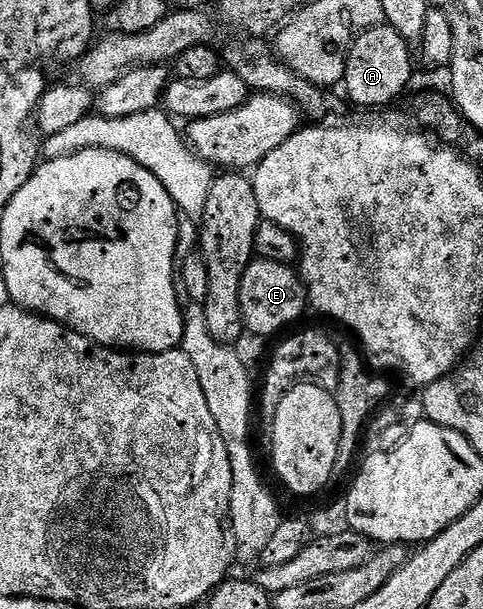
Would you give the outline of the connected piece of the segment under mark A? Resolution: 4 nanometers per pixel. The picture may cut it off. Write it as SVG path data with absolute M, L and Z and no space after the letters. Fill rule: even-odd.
M379 25L362 32L350 46L350 55L346 58L344 88L347 97L362 107L370 107L366 109L380 109L384 103L400 98L414 71L410 51L411 44L392 26Z

